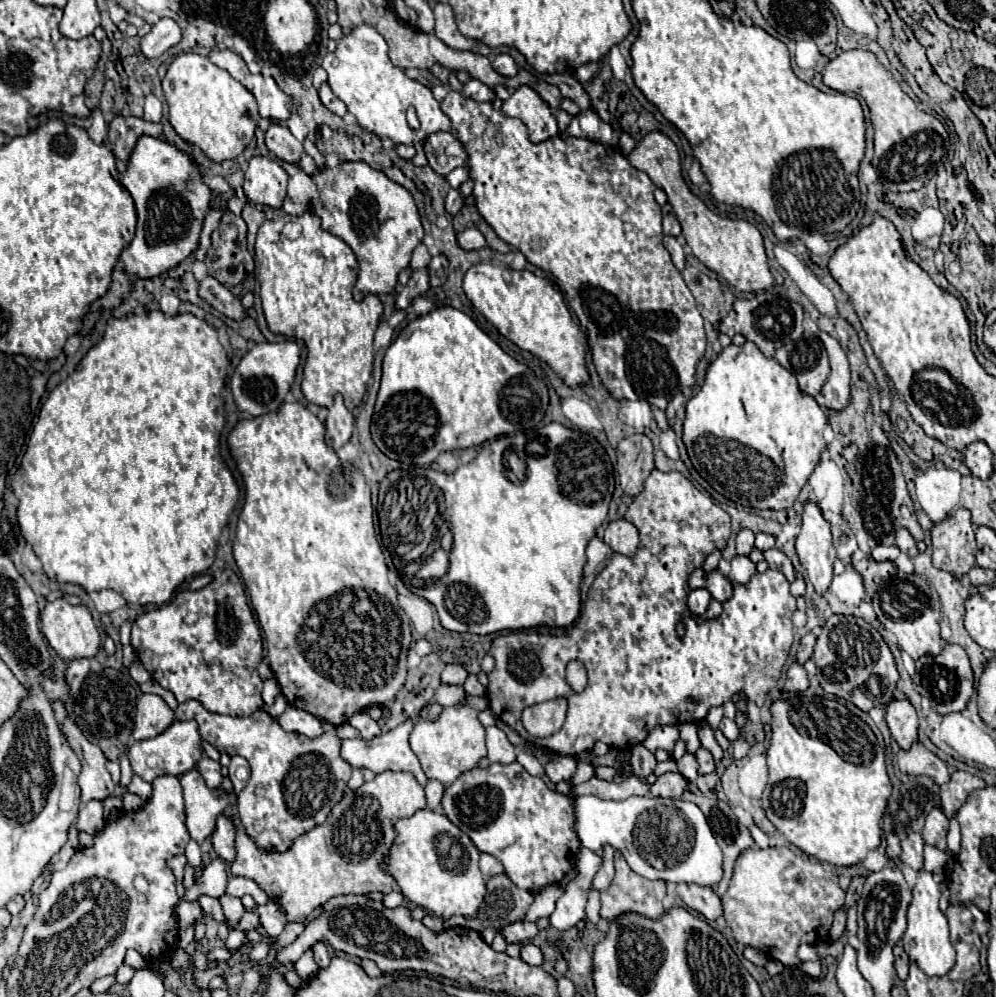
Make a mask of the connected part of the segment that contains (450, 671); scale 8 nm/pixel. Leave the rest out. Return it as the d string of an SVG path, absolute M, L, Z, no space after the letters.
M447 665L441 673L441 683L443 685L463 685L467 675L469 673L461 665Z

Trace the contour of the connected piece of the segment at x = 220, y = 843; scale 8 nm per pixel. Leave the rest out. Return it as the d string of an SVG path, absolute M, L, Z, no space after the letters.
M227 817L217 819L217 829L215 829L211 841L213 841L215 853L223 861L227 861L227 863L235 861L235 857L237 857L237 851L235 851L235 825Z

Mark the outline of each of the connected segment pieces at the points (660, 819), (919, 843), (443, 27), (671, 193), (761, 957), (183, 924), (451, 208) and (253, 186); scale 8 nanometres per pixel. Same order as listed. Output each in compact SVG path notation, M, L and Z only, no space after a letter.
M595 795L575 797L575 831L577 831L581 845L591 851L599 851L605 845L611 845L613 849L621 851L629 867L645 879L661 879L661 881L673 881L673 883L697 883L697 885L715 887L723 877L723 869L721 869L723 855L707 825L705 815L695 803L689 803L683 799L629 797L625 801L605 801Z
M911 833L907 835L907 839L903 841L903 855L901 861L909 867L913 867L915 871L923 869L923 837L921 833Z
M435 3L433 5L433 13L435 13L435 35L449 47L453 49L461 49L461 51L473 51L479 53L479 47L487 47L477 39L469 39L465 37L457 25L455 25L455 15L453 9L449 7L449 3Z
M659 131L647 133L643 137L643 141L627 155L627 159L629 159L629 163L633 163L633 167L637 167L639 171L645 171L651 177L651 181L667 193L667 199L683 227L683 237L685 237L687 245L691 247L691 253L701 263L705 263L705 267L709 267L721 279L725 279L727 283L731 283L733 287L737 287L739 291L745 291L745 293L765 291L775 283L775 279L769 271L763 237L757 231L757 227L745 219L739 219L739 221L721 219L719 215L709 211L699 197L695 197L689 191L687 183L681 175L679 151L667 135L663 135Z
M747 947L744 950L743 954L747 960L758 966L764 967L769 961L769 958L767 955L765 955L765 953L758 951L752 947Z
M195 899L195 901L187 901L187 903L179 903L179 905L177 905L177 911L175 911L179 929L181 929L181 931L187 929L187 927L199 917L199 913L203 913L203 911L201 911L201 905L199 905L197 899Z
M449 189L447 197L445 197L445 209L447 209L451 215L457 215L461 207L463 207L461 191L459 191L459 189Z
M253 157L245 171L243 191L251 203L261 203L267 207L281 207L287 197L289 175L277 161L267 157Z

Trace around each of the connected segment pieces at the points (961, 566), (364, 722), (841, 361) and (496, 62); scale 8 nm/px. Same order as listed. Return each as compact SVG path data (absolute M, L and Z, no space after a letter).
M959 509L957 515L951 515L943 523L933 525L931 539L935 567L961 577L975 565L975 527L967 509Z
M365 713L351 715L351 717L347 719L347 723L353 725L353 727L357 727L357 729L361 731L361 737L363 737L363 739L373 739L373 737L381 735L381 729L379 729L377 721L373 721L373 719L371 719L369 715L365 715Z
M819 331L817 337L823 341L829 361L831 361L831 373L825 381L821 393L827 399L827 409L843 409L849 403L849 391L851 391L851 371L847 363L847 355L841 349L841 345L829 337L827 333Z
M497 55L497 57L493 59L493 69L495 69L497 73L501 73L501 75L507 75L507 77L517 75L517 71L519 71L519 67L515 65L515 61L513 61L511 55Z

